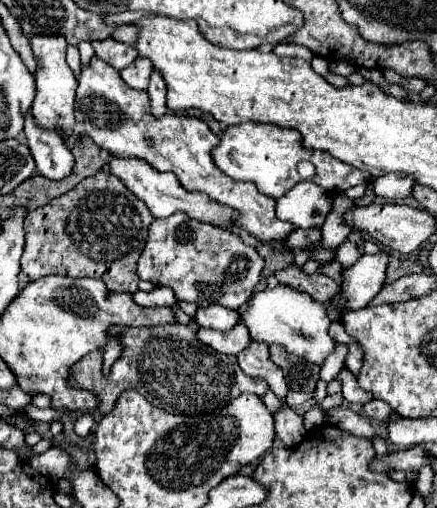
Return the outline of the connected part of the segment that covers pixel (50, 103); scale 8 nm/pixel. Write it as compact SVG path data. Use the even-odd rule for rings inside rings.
M57 35L31 37L31 49L37 59L37 73L35 73L37 93L35 93L35 101L33 101L31 109L33 109L33 117L35 117L37 125L51 129L51 131L57 131L61 137L71 137L73 125L75 125L73 103L75 103L77 81L65 61L65 47L67 47L65 37L57 37Z

